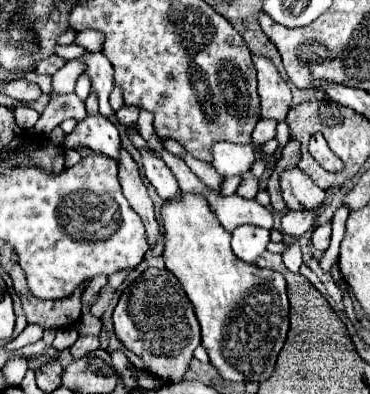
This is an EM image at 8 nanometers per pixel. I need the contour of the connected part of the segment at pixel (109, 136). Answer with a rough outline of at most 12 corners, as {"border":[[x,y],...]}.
{"border":[[86,116],[66,148],[86,146],[118,160],[122,140],[106,116]]}

